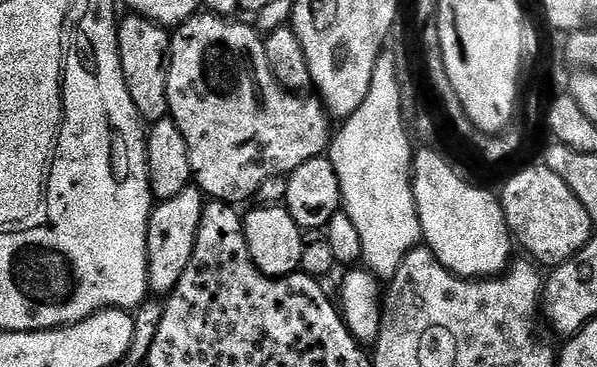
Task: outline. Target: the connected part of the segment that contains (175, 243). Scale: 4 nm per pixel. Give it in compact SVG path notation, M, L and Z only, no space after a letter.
M188 186L181 190L181 194L160 200L152 207L147 235L147 287L156 297L170 296L177 282L181 282L181 274L185 274L185 266L189 266L193 258L193 246L197 242L204 203L202 190Z

